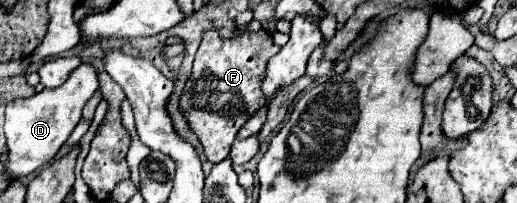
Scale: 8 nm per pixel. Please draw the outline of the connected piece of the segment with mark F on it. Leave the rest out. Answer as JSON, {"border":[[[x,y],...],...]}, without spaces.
{"border":[[[213,30],[203,32],[193,64],[193,74],[181,96],[181,108],[189,126],[197,132],[209,162],[217,164],[225,160],[239,128],[259,108],[265,106],[267,98],[261,90],[261,82],[265,78],[269,58],[277,52],[279,46],[273,42],[271,32],[267,30],[249,32],[229,40],[223,40]]]}

